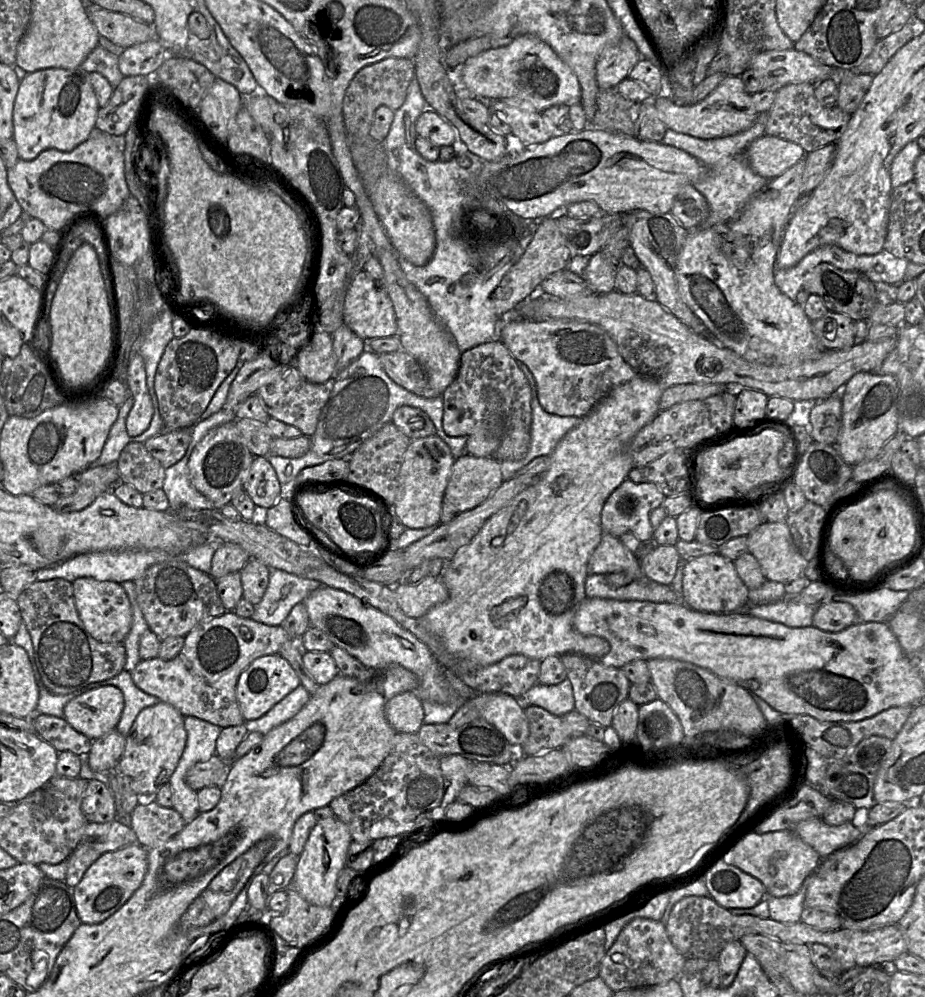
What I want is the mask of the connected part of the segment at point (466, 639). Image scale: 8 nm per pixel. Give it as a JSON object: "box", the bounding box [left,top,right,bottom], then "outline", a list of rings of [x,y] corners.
{"box":[420,375,664,666],"outline":[[[640,375],[614,388],[586,416],[581,418],[581,422],[576,427],[571,429],[559,441],[553,452],[549,455],[551,458],[549,468],[539,475],[536,482],[493,514],[484,523],[475,537],[467,545],[461,547],[450,561],[447,561],[441,578],[447,587],[448,599],[430,609],[420,620],[422,620],[424,626],[431,633],[443,640],[451,653],[475,665],[488,666],[499,662],[507,656],[516,654],[524,655],[532,659],[543,660],[548,656],[576,653],[599,660],[609,652],[610,645],[604,638],[586,636],[577,632],[573,626],[573,618],[581,602],[586,598],[585,580],[588,576],[587,564],[603,535],[601,525],[603,505],[610,494],[624,480],[628,479],[630,471],[634,468],[633,459],[629,453],[629,444],[638,431],[652,422],[660,412],[659,402],[663,391],[664,389],[658,382]]]}

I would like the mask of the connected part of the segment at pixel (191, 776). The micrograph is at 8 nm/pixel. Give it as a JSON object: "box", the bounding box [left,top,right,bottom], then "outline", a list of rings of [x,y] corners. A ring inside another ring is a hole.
{"box":[186,755,228,791],"outline":[[[213,755],[206,762],[199,762],[192,766],[186,773],[187,785],[198,791],[204,787],[223,785],[228,771],[228,763],[218,755]]]}

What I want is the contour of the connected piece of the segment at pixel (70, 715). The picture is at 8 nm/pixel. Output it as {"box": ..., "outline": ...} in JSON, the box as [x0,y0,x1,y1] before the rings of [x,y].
{"box":[64,685,123,740],"outline":[[[104,685],[72,698],[64,707],[64,719],[77,732],[95,740],[116,730],[123,709],[121,690]]]}

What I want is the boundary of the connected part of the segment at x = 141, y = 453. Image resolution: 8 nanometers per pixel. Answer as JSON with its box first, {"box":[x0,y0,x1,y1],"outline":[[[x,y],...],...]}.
{"box":[116,442,165,495],"outline":[[[140,442],[125,446],[116,465],[120,482],[133,486],[143,495],[163,487],[165,469]]]}

